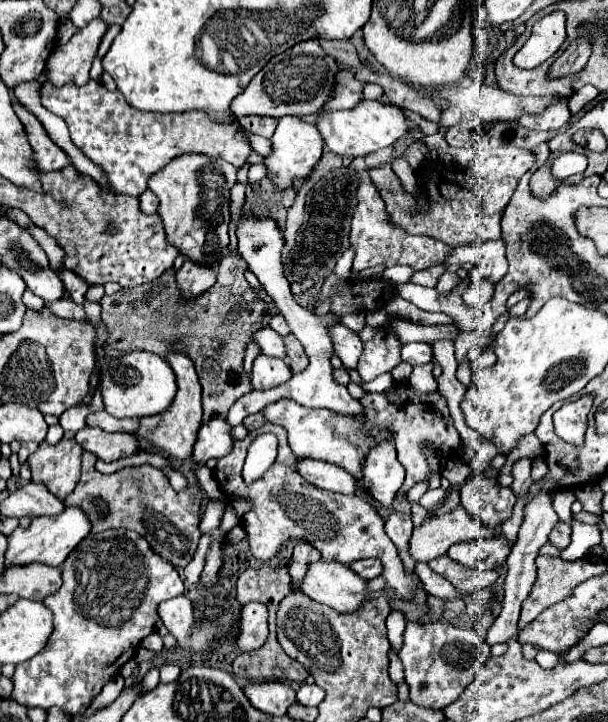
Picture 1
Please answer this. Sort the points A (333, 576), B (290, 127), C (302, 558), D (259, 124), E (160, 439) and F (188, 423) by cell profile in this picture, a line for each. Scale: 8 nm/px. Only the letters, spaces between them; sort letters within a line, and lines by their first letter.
A
B
C
D
E F

